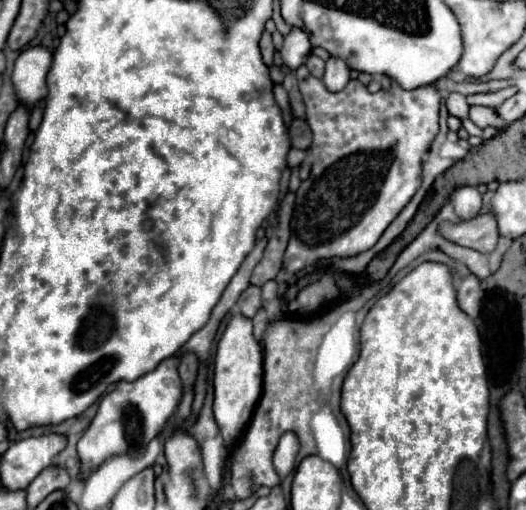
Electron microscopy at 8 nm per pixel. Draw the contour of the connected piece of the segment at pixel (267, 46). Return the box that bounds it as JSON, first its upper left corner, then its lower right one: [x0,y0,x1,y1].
[261,32,275,66]

